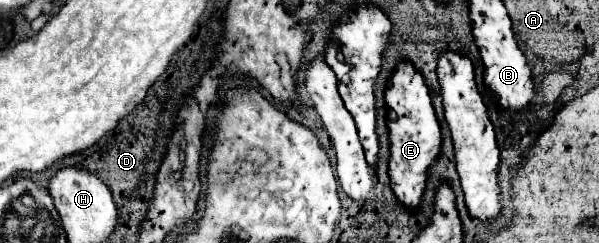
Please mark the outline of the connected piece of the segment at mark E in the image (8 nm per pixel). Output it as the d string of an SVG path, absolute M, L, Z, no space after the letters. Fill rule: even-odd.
M401 60L395 72L385 82L385 104L387 104L387 130L389 130L389 180L395 196L409 208L417 210L429 166L439 158L441 150L441 130L431 104L429 88L423 76L415 70L409 60ZM423 116L429 116L423 122Z

